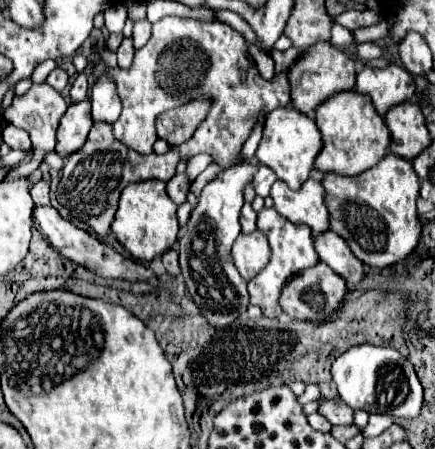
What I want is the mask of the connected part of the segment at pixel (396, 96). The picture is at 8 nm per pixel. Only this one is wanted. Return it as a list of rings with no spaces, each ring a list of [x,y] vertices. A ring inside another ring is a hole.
[[[388,64],[386,68],[362,68],[356,74],[356,90],[370,94],[378,114],[386,114],[394,104],[408,102],[414,96],[414,78],[404,68]]]

